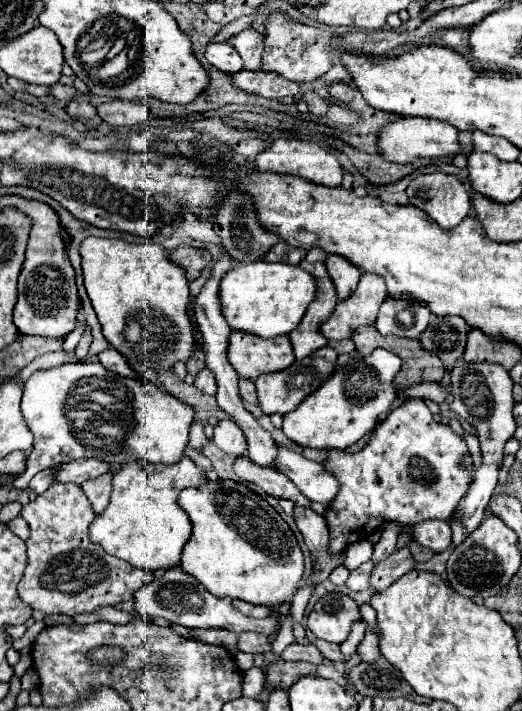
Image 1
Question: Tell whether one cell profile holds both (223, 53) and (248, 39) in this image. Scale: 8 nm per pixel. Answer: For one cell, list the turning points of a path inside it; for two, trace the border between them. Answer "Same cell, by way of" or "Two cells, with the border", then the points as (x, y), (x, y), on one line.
Two cells, with the border (227, 42), (239, 53), (240, 59), (243, 59), (244, 69)

